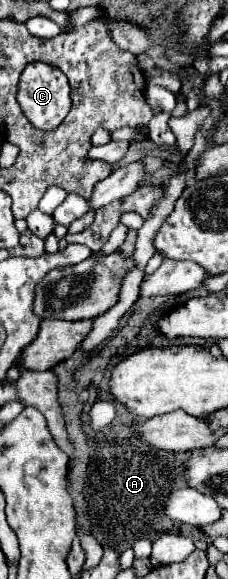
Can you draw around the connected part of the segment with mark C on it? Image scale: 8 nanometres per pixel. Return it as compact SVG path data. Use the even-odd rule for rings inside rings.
M31 62L27 64L27 68L21 74L21 82L19 82L19 94L17 100L25 112L25 116L29 118L29 122L41 130L53 130L61 124L61 120L67 116L69 106L71 106L71 96L69 96L69 82L67 76L45 62Z

